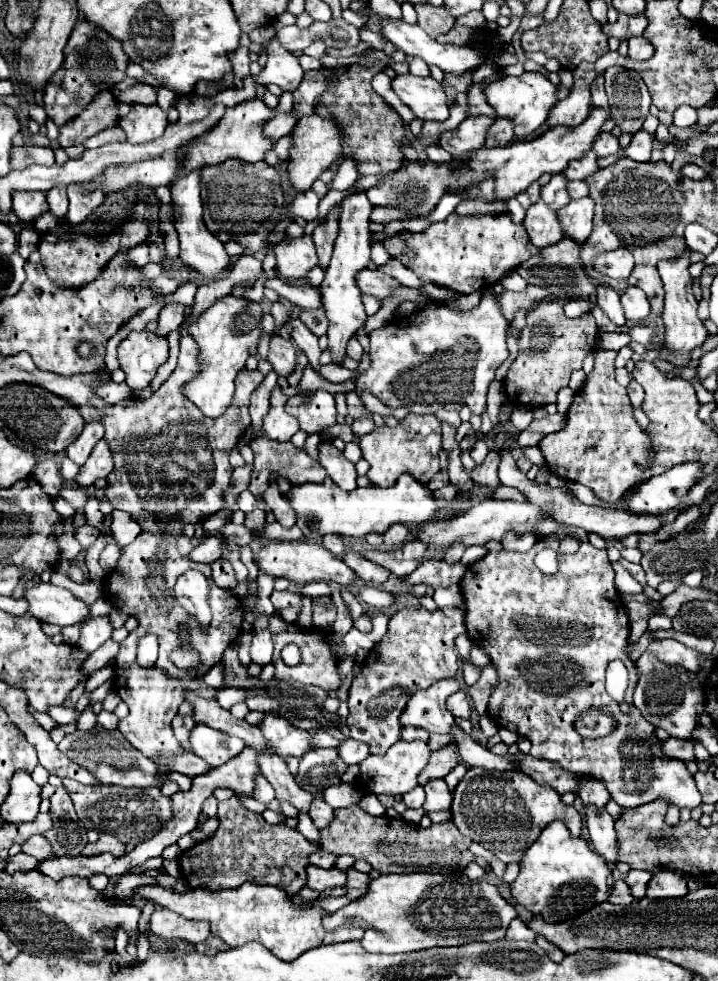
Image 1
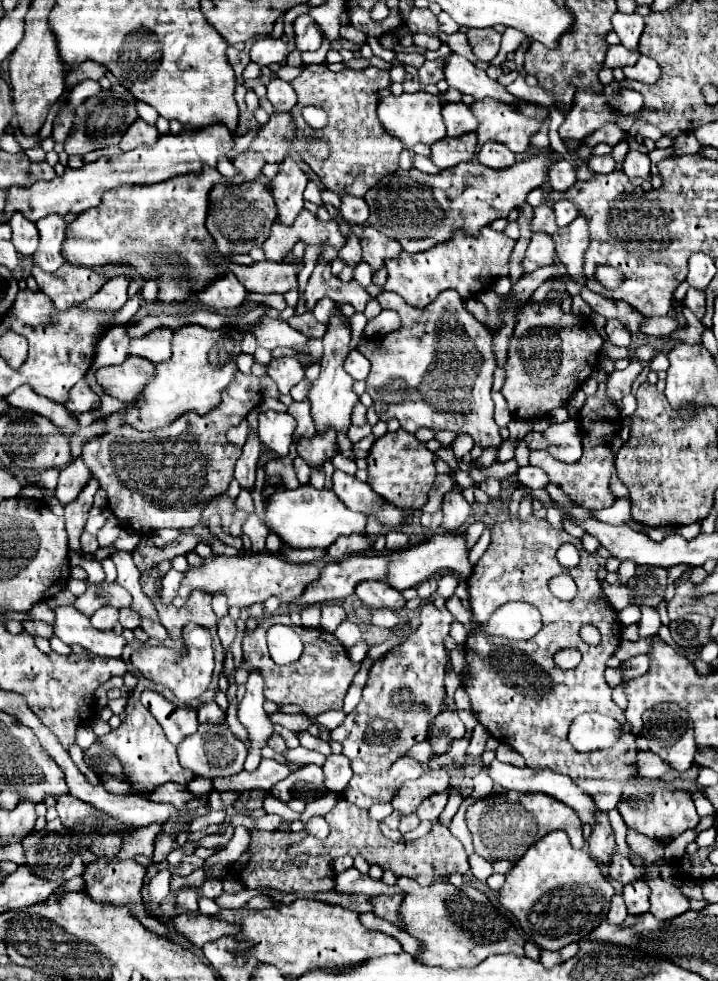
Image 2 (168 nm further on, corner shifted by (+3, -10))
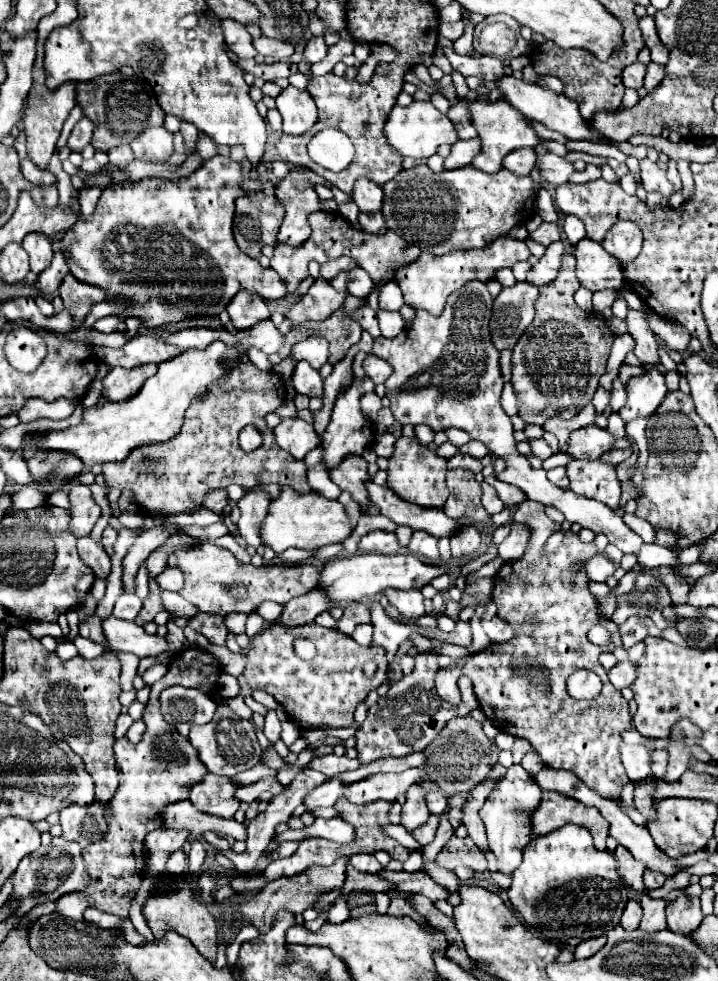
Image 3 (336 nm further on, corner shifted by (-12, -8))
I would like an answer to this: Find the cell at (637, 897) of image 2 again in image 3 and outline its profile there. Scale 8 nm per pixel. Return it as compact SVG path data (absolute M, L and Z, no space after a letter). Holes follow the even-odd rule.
M642 895L640 905L642 905L642 911L644 911L640 925L638 925L640 931L656 933L656 931L666 929L666 913L664 913L666 901L664 899L650 899L648 895Z

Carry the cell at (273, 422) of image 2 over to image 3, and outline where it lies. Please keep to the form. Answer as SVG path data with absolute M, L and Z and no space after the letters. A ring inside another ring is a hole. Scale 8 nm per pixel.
M298 417L282 419L282 423L274 429L276 443L288 451L294 459L304 459L308 451L320 445L320 435L316 435L314 427Z

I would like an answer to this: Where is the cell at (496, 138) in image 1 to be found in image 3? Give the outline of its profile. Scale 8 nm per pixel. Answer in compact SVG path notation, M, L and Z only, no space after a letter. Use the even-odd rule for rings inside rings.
M516 149L504 159L504 167L514 173L514 175L530 175L536 163L536 153L534 149Z

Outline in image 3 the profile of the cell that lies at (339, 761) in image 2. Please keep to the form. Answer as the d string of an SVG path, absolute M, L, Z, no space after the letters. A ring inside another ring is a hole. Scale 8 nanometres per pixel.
M330 777L326 779L320 787L316 787L312 793L308 793L304 797L304 805L306 805L306 811L314 811L316 807L330 807L338 801L338 797L344 793L344 787L340 783L338 777Z

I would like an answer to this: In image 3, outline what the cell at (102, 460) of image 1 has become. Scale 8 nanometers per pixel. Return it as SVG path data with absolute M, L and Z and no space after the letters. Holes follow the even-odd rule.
M92 537L78 539L78 553L84 565L88 565L98 579L106 579L110 575L110 555L104 551L102 545L94 543Z

